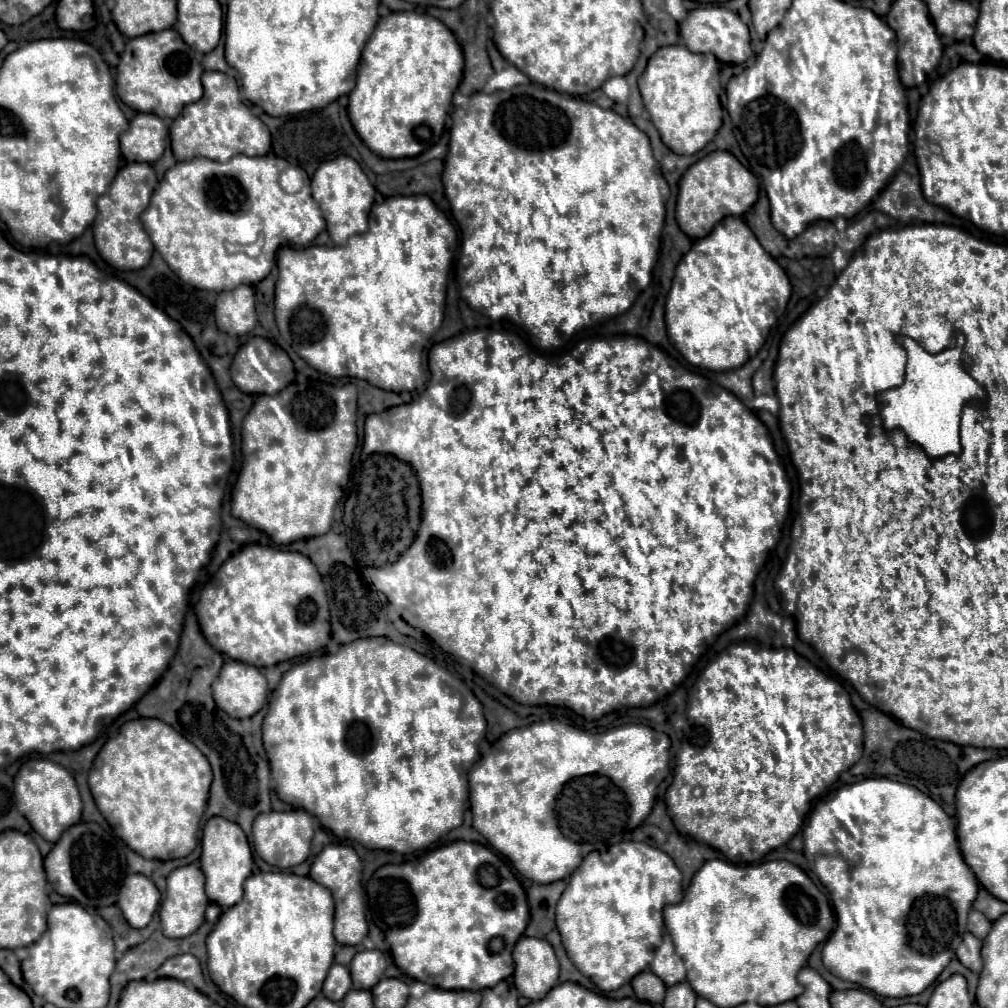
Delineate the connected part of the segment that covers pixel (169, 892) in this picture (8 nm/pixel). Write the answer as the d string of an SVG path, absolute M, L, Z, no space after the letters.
M187 864L181 868L175 868L169 876L167 876L167 890L165 890L165 898L161 902L161 930L165 936L169 938L185 938L189 934L193 934L201 922L205 920L205 908L209 906L209 898L203 890L203 882L205 876L199 868L199 864Z

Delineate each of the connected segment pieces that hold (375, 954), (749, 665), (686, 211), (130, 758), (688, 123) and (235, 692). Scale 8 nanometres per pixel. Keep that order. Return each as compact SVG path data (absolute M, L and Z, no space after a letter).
M363 950L355 954L355 958L349 964L353 988L363 988L363 990L373 988L381 980L385 968L387 962L381 950Z
M748 641L727 646L699 676L697 684L695 684L695 692L689 698L689 704L691 704L689 706L691 714L687 710L687 726L683 730L685 738L683 738L681 754L677 758L675 778L673 778L673 782L667 790L667 796L665 796L667 812L671 814L679 832L691 834L695 840L723 852L727 856L727 860L731 860L733 864L757 862L767 852L771 852L773 848L785 844L791 836L795 836L799 832L807 812L811 810L815 798L821 792L825 792L839 778L839 774L843 770L849 770L853 764L857 764L863 754L863 726L861 726L861 718L859 718L857 710L851 704L847 690L839 682L827 678L807 658L799 656L791 648L760 648Z
M715 150L699 162L691 164L681 176L677 196L677 224L689 238L703 238L725 216L745 214L755 204L757 196L757 178L731 152Z
M137 718L125 722L117 736L107 740L89 772L89 788L103 818L115 834L143 858L173 860L185 858L197 844L199 820L205 812L211 786L211 766L207 758L183 734L155 718Z
M681 44L663 46L649 58L647 68L639 78L639 90L663 144L675 154L699 152L721 128L723 106L719 95L723 88L719 77L720 66L715 56L695 54Z
M227 660L213 682L213 698L231 718L249 718L265 704L267 680L251 664Z

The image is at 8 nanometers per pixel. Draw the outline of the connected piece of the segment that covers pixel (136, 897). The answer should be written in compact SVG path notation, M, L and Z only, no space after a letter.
M129 874L123 882L123 888L119 890L117 906L121 908L131 928L145 928L151 922L159 900L161 894L153 880L143 874Z

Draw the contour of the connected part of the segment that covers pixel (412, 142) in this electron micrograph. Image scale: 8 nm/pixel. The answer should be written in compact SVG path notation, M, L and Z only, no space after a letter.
M391 12L383 16L371 34L357 72L357 86L349 94L349 118L369 146L381 158L411 158L437 144L441 138L453 92L463 76L463 52L451 30L437 18L417 12Z

